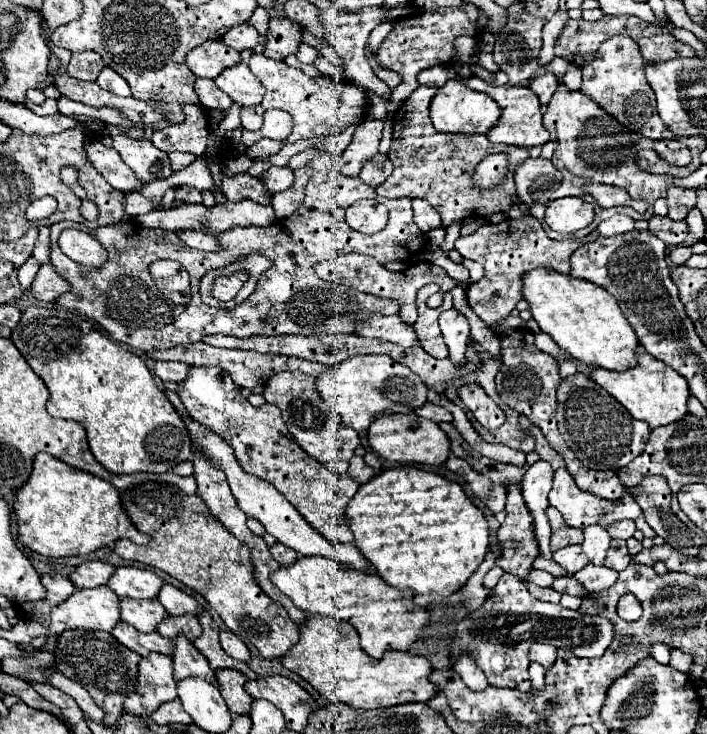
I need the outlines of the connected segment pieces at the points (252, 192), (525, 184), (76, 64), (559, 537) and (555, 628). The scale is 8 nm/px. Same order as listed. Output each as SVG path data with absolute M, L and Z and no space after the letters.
M239 174L235 178L223 176L223 194L225 198L239 202L243 198L255 200L259 204L269 204L271 196L267 196L263 184L259 178L251 178L249 174Z
M527 158L515 170L517 196L523 204L545 204L549 202L549 194L561 186L561 172L545 158Z
M94 51L76 52L67 64L67 74L79 80L97 80L97 74L103 70L103 60Z
M547 508L547 516L549 516L549 522L551 522L551 550L559 550L563 546L569 546L569 544L581 544L583 542L583 532L577 530L577 528L571 528L567 524L563 524L563 518L559 516L559 512L555 508Z
M505 572L495 586L495 600L487 600L477 612L469 614L457 626L453 650L471 650L491 686L515 688L519 682L529 678L527 652L533 642L551 644L581 658L599 658L609 648L613 636L615 626L605 616L589 616L563 608L561 604L541 602L529 594L521 578Z

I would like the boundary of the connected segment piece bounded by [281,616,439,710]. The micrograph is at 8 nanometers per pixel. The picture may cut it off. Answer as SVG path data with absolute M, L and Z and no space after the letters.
M311 616L307 624L301 624L299 628L301 640L281 658L281 662L331 702L345 702L351 708L369 710L403 702L429 702L439 692L439 688L427 678L433 672L433 666L423 656L387 650L381 660L375 660L361 650L357 632L351 624L327 616Z

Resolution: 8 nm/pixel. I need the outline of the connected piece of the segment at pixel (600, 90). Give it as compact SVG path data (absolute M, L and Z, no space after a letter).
M613 36L599 46L595 60L583 66L581 92L591 96L607 114L617 118L623 126L641 132L647 138L657 140L675 138L671 132L667 132L667 128L659 120L655 108L655 96L645 80L645 62L639 52L639 44L631 36Z

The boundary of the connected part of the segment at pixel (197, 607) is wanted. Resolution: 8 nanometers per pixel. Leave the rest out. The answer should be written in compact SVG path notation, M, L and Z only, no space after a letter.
M163 584L161 592L157 596L157 600L165 606L165 610L171 616L181 616L181 614L199 614L203 612L203 606L187 592L171 586L171 584Z

